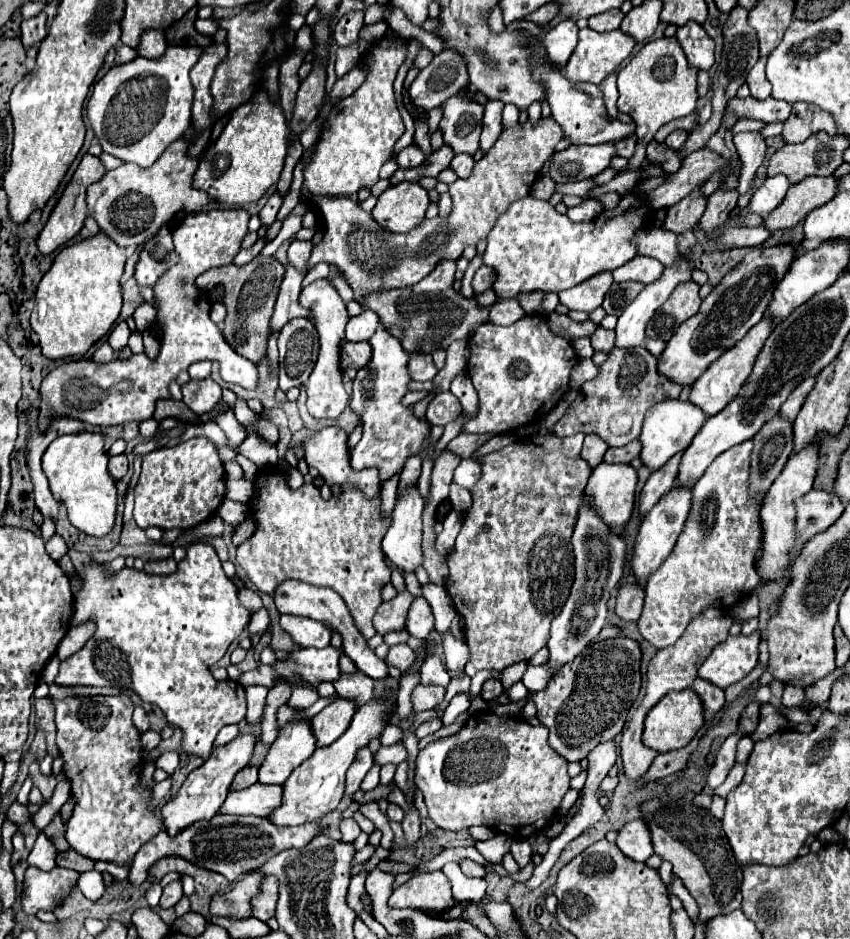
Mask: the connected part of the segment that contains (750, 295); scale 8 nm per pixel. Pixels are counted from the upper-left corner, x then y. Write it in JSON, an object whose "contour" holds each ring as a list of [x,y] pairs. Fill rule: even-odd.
{"contour":[[[783,243],[783,245],[775,245],[775,247],[757,247],[751,253],[745,255],[745,259],[733,267],[717,287],[713,287],[713,291],[703,299],[701,309],[697,311],[697,315],[693,315],[691,319],[687,319],[677,331],[675,335],[669,339],[663,355],[659,357],[659,373],[667,375],[671,381],[681,383],[681,385],[691,385],[697,381],[697,377],[721,355],[725,353],[729,347],[733,347],[755,323],[759,323],[763,319],[763,315],[769,309],[769,303],[773,299],[773,291],[775,287],[781,283],[781,279],[785,277],[785,271],[791,267],[793,259],[797,257],[797,247],[791,243]]]}

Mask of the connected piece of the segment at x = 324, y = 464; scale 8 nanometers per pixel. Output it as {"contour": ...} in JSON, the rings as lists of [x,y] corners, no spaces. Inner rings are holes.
{"contour":[[[325,427],[325,429],[317,431],[305,443],[305,461],[309,463],[309,467],[315,467],[319,471],[319,475],[327,481],[327,485],[339,485],[339,487],[353,485],[359,491],[363,491],[363,495],[367,495],[367,499],[375,499],[375,495],[379,495],[379,491],[381,491],[379,473],[375,469],[355,471],[351,467],[351,447],[347,445],[347,433],[341,427]]]}

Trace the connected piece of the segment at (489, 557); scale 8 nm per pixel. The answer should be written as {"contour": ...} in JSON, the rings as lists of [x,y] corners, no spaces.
{"contour":[[[537,433],[479,459],[483,463],[483,475],[471,491],[473,505],[465,511],[463,527],[447,557],[449,577],[445,583],[457,613],[465,619],[467,647],[471,651],[465,665],[469,677],[481,669],[505,669],[533,657],[547,643],[551,621],[569,597],[575,575],[569,539],[581,495],[591,475],[589,463],[581,459],[583,437],[583,433],[571,437]]]}

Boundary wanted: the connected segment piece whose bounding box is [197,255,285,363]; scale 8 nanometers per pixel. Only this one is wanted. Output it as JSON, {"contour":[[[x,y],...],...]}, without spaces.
{"contour":[[[257,255],[251,263],[247,265],[225,265],[219,269],[211,269],[207,273],[203,273],[197,283],[203,289],[213,289],[213,285],[219,285],[223,281],[225,285],[225,307],[227,307],[227,319],[225,319],[225,327],[223,327],[223,337],[227,339],[229,345],[233,345],[233,349],[247,357],[249,361],[257,363],[261,357],[265,357],[265,347],[267,347],[267,329],[269,329],[269,319],[275,307],[275,299],[283,281],[283,271],[285,265],[275,259],[273,255],[263,257]]]}

